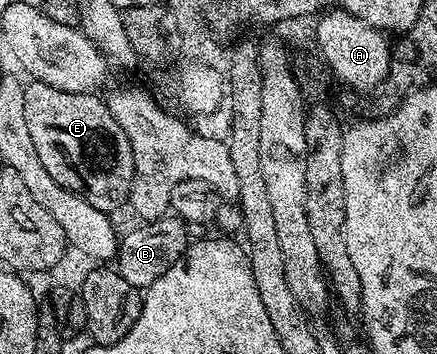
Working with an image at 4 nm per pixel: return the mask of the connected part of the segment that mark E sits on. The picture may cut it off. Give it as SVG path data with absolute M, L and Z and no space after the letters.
M30 80L25 85L23 111L27 115L27 131L31 131L31 143L35 143L39 163L43 163L47 175L51 175L59 187L78 193L87 203L91 203L91 207L113 215L120 205L124 206L128 202L135 159L127 135L123 135L123 127L119 127L115 115L111 115L108 104L97 96L96 92L59 91L42 81Z

